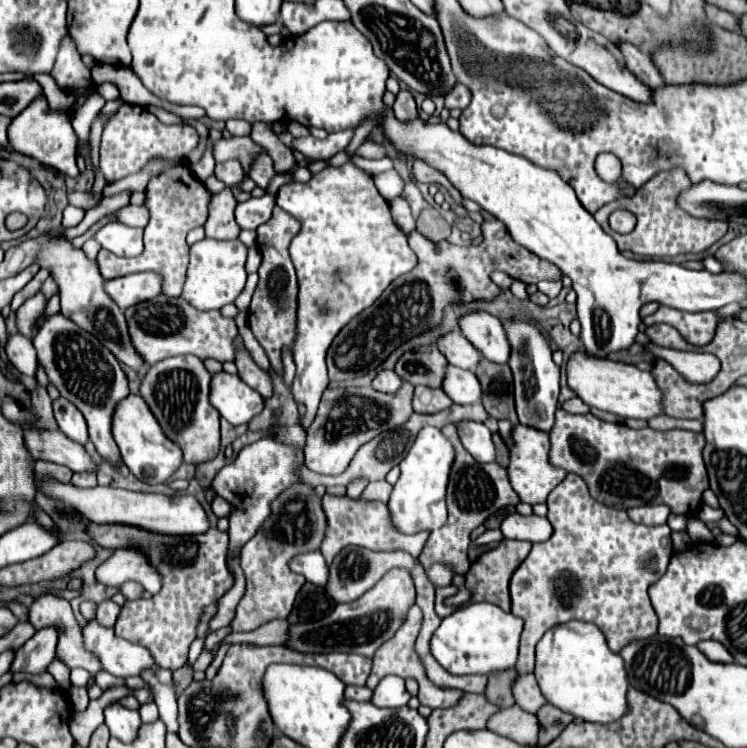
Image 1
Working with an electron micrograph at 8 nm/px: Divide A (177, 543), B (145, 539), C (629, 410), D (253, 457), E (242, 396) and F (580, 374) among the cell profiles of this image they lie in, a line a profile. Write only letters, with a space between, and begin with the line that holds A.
A B
C F
D
E

